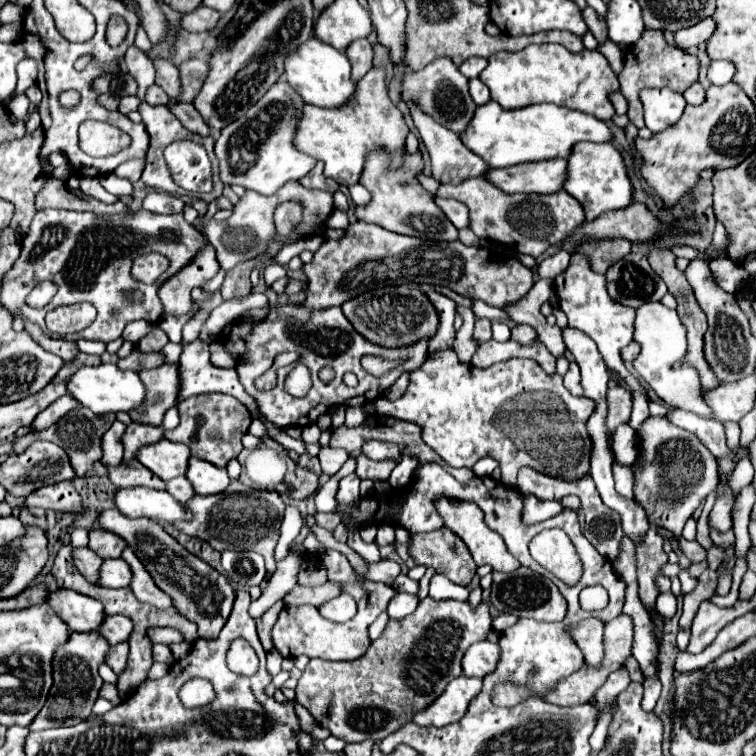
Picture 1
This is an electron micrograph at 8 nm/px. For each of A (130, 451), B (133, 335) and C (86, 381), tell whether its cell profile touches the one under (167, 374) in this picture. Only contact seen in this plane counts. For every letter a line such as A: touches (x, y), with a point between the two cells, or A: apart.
A: touches (145, 423)
B: apart
C: touches (144, 388)

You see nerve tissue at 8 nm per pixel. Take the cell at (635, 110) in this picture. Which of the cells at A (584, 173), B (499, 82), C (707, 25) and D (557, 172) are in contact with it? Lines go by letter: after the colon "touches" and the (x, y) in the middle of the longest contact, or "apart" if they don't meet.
A: apart
B: touches (617, 81)
C: touches (679, 47)
D: apart

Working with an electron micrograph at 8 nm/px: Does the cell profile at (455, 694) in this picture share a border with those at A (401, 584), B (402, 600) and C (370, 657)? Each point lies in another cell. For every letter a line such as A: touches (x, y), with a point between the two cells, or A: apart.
A: apart
B: apart
C: touches (436, 697)

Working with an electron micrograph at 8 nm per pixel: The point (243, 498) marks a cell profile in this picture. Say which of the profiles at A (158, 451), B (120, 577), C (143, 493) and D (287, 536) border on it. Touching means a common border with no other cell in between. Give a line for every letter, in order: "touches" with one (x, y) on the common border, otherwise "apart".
A: apart
B: apart
C: touches (190, 513)
D: touches (274, 551)

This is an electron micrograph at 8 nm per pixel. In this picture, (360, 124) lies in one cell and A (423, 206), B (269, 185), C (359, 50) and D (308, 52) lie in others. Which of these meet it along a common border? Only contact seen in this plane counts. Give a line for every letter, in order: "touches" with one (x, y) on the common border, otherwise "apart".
A: touches (385, 149)
B: touches (294, 135)
C: touches (365, 74)
D: touches (334, 107)

